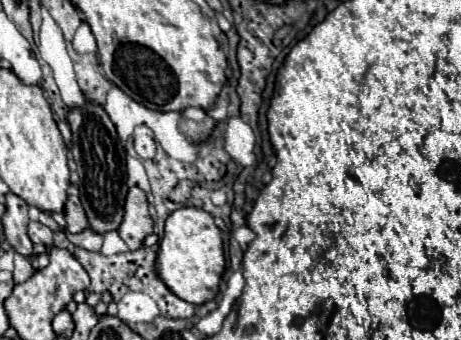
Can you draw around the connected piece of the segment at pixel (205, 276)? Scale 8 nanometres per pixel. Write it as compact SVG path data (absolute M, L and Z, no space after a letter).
M181 207L165 221L165 237L157 253L157 271L161 281L183 301L203 305L215 299L221 275L225 273L223 235L213 217L197 207Z

